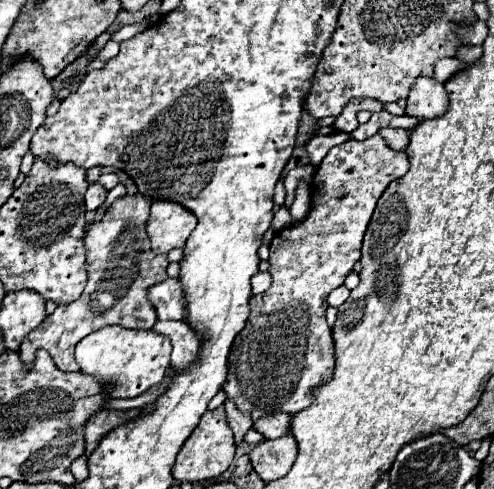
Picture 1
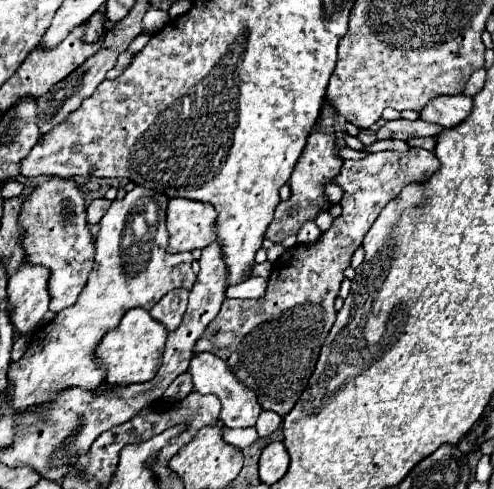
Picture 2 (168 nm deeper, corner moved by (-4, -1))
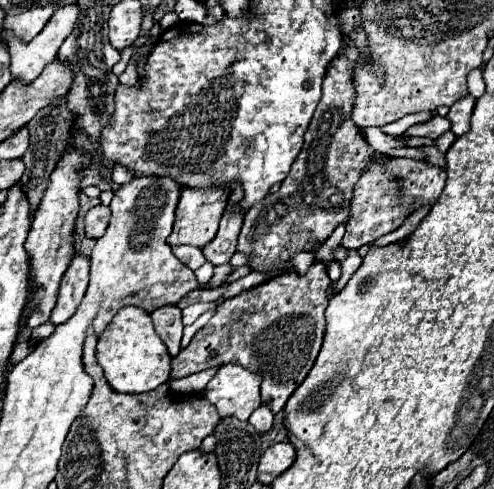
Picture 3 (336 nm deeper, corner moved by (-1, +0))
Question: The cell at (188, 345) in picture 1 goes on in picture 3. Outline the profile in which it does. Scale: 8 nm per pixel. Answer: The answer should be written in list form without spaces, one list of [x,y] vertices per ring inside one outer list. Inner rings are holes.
[[[225,364],[207,384],[207,400],[217,406],[221,416],[237,416],[247,420],[261,406],[261,374],[239,364]]]

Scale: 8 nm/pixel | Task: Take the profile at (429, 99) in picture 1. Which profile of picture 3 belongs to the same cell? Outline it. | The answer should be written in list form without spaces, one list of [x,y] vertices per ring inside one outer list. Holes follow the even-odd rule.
[[[465,96],[461,100],[457,100],[451,108],[449,108],[449,114],[447,118],[451,120],[451,130],[455,136],[461,136],[461,134],[467,134],[471,124],[471,112],[473,112],[473,106],[475,106],[475,98],[473,96]]]

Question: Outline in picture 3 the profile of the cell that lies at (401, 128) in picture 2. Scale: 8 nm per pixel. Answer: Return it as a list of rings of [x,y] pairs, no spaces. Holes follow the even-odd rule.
[[[435,116],[433,120],[425,122],[425,124],[417,124],[413,128],[409,128],[405,132],[405,136],[425,136],[425,138],[431,138],[431,140],[437,140],[441,134],[445,134],[447,130],[451,128],[451,122],[443,116]]]

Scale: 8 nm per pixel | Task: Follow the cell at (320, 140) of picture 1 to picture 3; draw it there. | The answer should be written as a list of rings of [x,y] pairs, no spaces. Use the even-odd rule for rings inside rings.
[[[427,146],[423,152],[427,154],[427,162],[429,162],[429,164],[439,166],[439,168],[445,168],[445,154],[439,152],[435,146]]]

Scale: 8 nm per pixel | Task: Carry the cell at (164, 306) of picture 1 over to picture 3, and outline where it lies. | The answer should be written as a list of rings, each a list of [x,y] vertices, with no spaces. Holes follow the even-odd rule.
[[[165,306],[151,314],[155,332],[165,342],[169,356],[177,356],[181,350],[181,334],[183,334],[183,322],[181,322],[181,308],[179,306]]]

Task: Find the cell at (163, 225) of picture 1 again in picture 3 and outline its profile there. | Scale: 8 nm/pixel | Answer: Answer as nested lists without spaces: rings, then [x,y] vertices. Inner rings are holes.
[[[213,186],[213,188],[185,188],[181,192],[181,200],[177,206],[177,218],[173,232],[169,236],[169,246],[179,246],[179,244],[191,244],[197,248],[203,248],[213,240],[219,228],[219,218],[221,212],[225,210],[229,198],[229,188]]]

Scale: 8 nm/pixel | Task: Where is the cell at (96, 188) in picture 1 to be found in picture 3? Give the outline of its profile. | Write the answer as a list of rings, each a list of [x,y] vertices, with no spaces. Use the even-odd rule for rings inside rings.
[[[103,204],[91,208],[85,216],[85,234],[89,238],[101,238],[109,226],[109,218],[111,218],[111,210]]]

